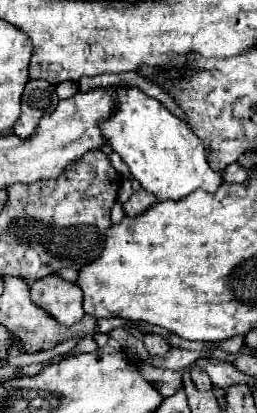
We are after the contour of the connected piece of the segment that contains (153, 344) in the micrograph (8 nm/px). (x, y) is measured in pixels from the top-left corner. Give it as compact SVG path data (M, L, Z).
M148 333L148 335L144 337L144 347L146 347L146 351L148 351L150 355L164 355L170 345L168 345L168 341L162 339L158 333Z

